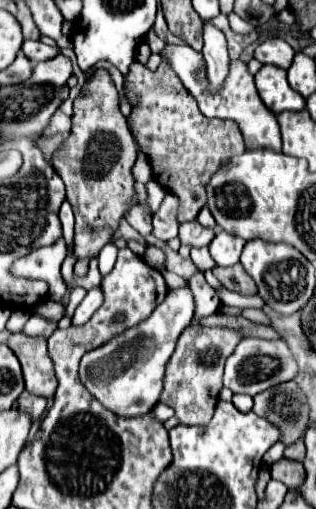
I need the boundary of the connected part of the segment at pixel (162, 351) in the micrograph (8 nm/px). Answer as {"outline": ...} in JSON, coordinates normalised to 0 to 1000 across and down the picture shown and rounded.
{"outline":[[[598,560],[535,572],[522,591],[491,607],[491,615],[478,615],[472,631],[453,631],[440,642],[402,646],[377,662],[358,662],[358,670],[320,678],[320,686],[294,686],[256,705],[256,752],[307,788],[320,788],[320,796],[383,819],[472,811],[503,792],[522,717],[554,690],[566,658],[585,642],[604,639],[611,611],[617,591]]]}

